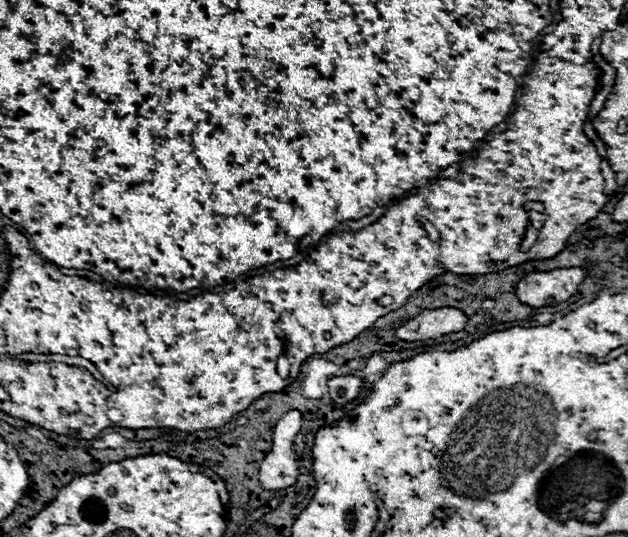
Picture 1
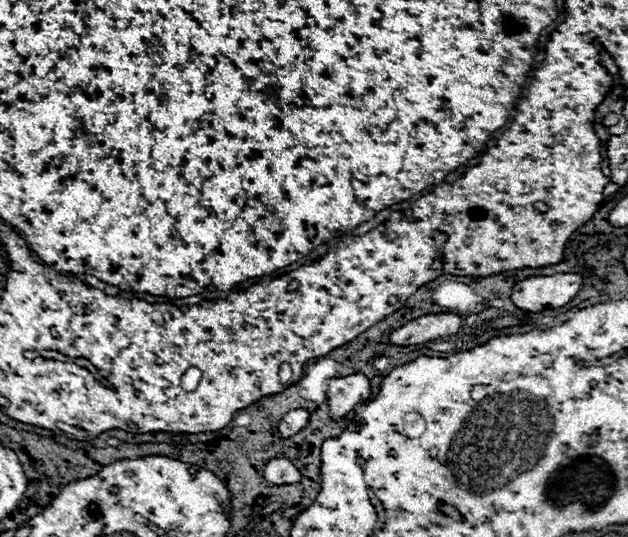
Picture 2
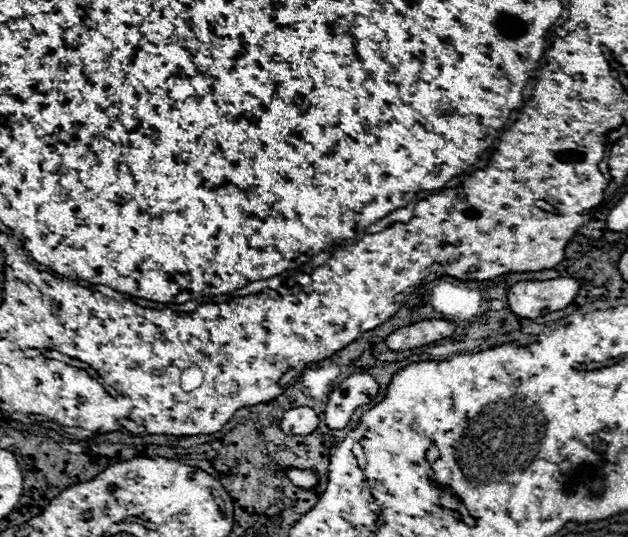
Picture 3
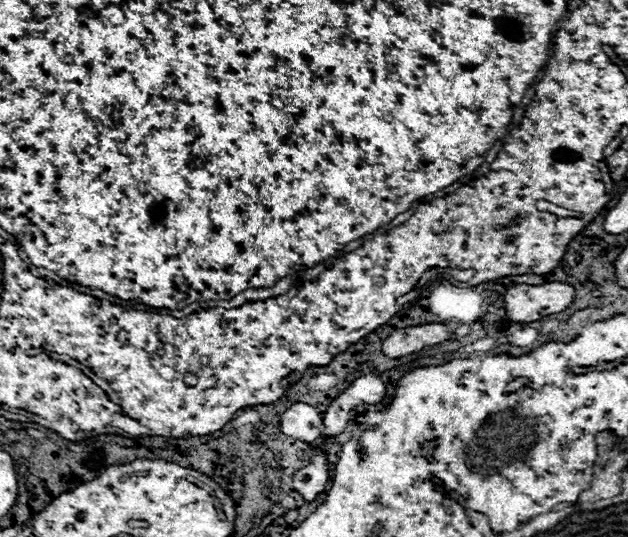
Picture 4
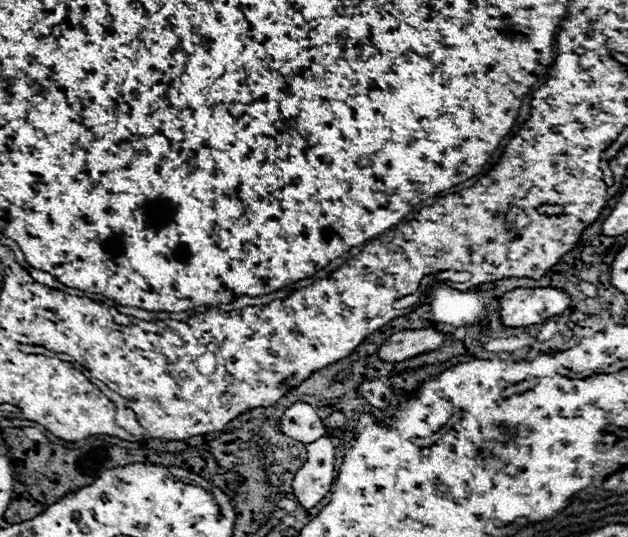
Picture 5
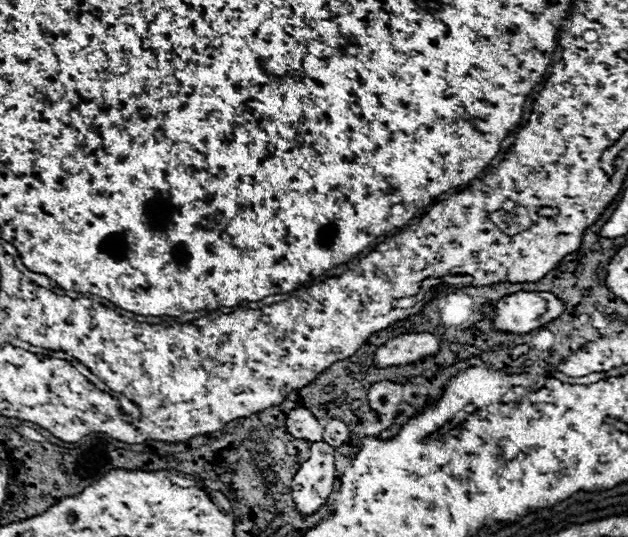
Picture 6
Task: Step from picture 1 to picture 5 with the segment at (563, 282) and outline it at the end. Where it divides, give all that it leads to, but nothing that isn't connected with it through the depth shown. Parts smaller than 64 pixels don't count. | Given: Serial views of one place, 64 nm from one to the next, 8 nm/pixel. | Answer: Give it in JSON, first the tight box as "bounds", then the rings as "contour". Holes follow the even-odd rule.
{"bounds":[500,288,568,328],"contour":[[[518,288],[502,296],[500,322],[508,328],[544,324],[550,316],[562,314],[568,304],[568,294],[556,288]]]}

